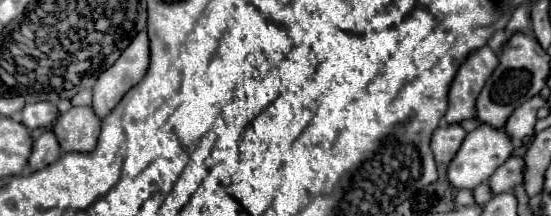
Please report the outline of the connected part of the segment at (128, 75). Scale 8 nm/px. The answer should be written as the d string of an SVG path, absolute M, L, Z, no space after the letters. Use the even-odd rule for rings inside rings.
M139 32L119 60L107 68L93 86L93 112L99 118L105 118L147 72L149 66L149 38L145 32Z

